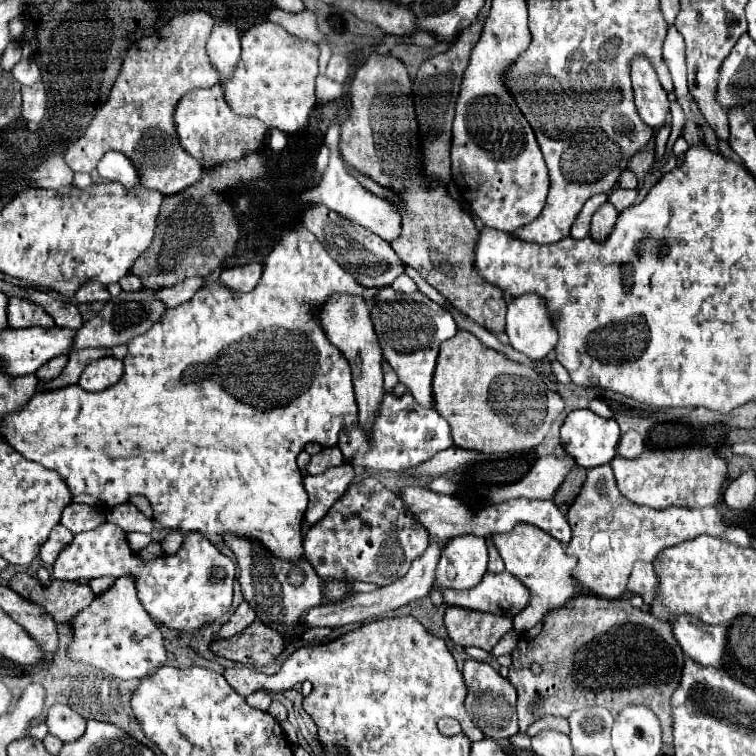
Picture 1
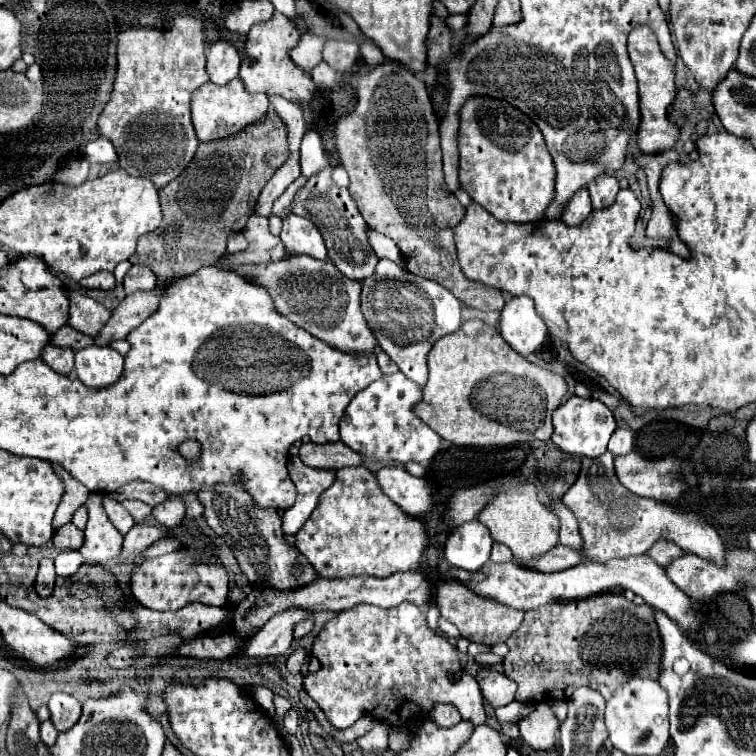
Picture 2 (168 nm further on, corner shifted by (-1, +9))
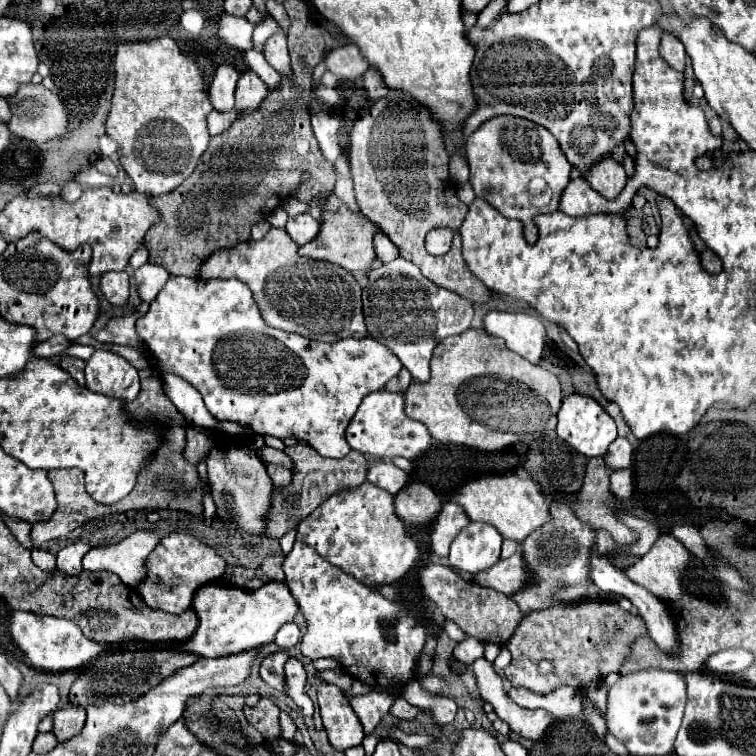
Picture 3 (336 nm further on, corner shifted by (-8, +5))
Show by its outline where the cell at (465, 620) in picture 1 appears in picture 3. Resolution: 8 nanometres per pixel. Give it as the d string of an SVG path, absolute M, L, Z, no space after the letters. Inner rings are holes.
M429 564L419 570L419 582L423 584L423 592L429 600L433 600L441 614L455 622L467 636L473 636L485 644L505 646L513 636L515 628L523 620L523 612L513 602L513 598L503 596L491 588L483 588L477 582L471 582L467 576L461 576L457 570L449 566Z

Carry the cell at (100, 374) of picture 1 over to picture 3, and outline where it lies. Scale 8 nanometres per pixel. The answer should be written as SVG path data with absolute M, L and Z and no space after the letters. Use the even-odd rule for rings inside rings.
M97 350L85 366L85 380L91 392L99 392L123 402L135 400L139 394L139 374L121 356Z

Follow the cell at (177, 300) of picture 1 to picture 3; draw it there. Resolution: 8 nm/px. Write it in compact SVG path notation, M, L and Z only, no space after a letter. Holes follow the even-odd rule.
M337 196L329 198L325 206L325 216L327 216L327 224L321 226L319 236L313 242L307 242L305 246L301 246L299 254L311 260L335 262L349 272L369 272L377 264L375 250L373 250L373 234L377 232L379 226L349 212L347 206Z

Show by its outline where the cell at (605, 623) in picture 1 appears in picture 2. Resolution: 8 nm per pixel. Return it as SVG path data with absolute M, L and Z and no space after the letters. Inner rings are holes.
M598 594L586 600L572 600L572 602L552 602L524 614L524 620L516 632L506 640L510 652L506 654L502 666L504 674L518 684L516 700L518 702L548 702L548 700L562 700L570 696L576 688L588 686L598 688L606 684L610 690L616 690L618 684L628 682L630 670L636 676L650 676L658 678L660 670L660 634L652 616L652 606L648 604L632 604L622 594ZM534 654L542 656L542 664L534 664Z

